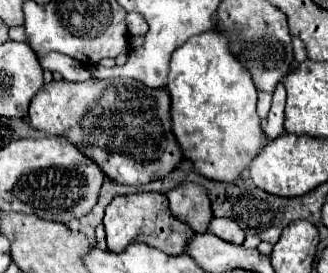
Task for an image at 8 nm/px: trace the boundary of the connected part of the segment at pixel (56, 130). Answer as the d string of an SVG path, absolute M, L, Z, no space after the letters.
M115 77L115 79L87 79L83 83L51 81L45 83L29 105L29 123L33 129L45 131L47 135L63 135L79 147L87 157L95 159L115 183L121 185L145 185L155 179L167 177L185 159L181 145L171 131L171 97L165 87L153 89L137 79Z

